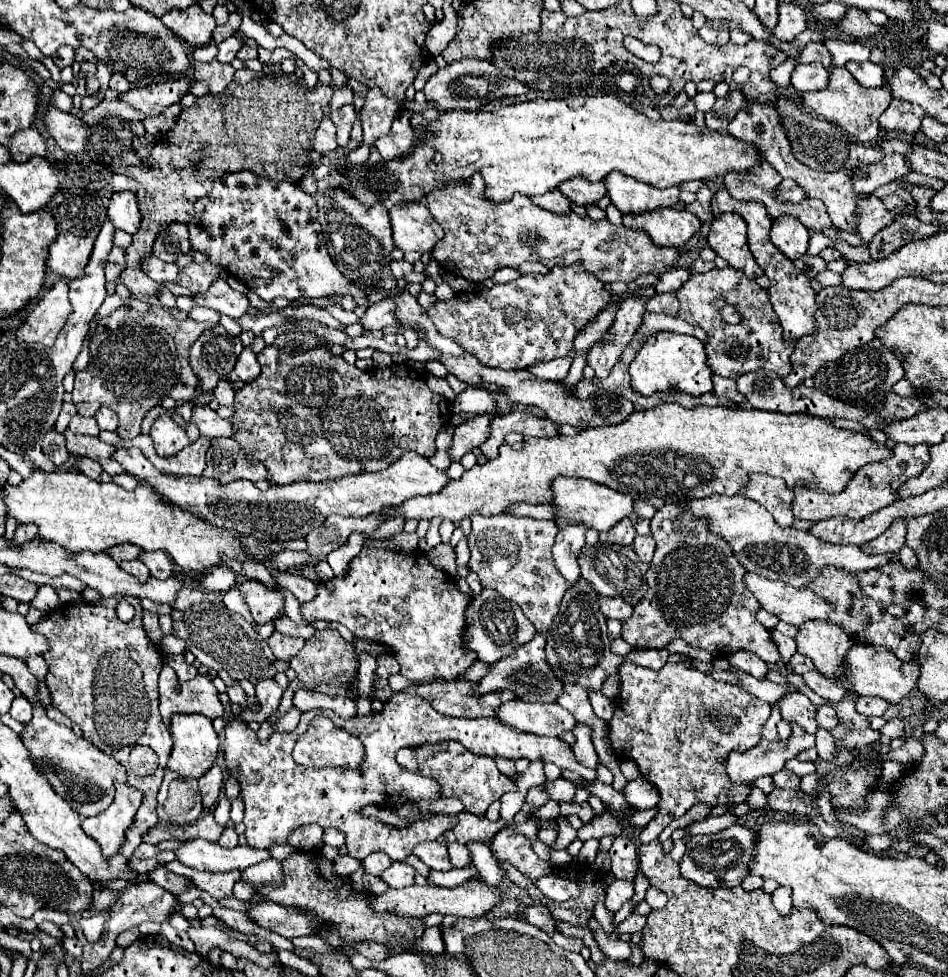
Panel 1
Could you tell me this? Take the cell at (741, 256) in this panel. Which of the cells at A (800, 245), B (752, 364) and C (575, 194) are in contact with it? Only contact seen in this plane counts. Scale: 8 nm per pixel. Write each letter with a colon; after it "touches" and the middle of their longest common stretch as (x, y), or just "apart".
A: apart
B: touches (742, 272)
C: apart

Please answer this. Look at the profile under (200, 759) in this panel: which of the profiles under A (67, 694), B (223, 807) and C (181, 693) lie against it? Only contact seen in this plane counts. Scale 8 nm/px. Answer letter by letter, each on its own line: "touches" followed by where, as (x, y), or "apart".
A: touches (172, 746)
B: apart
C: touches (189, 713)

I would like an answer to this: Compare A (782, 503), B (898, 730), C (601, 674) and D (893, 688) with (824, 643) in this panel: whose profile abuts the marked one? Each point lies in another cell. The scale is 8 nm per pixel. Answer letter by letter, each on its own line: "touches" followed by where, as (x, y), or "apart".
A: apart
B: apart
C: apart
D: touches (845, 664)

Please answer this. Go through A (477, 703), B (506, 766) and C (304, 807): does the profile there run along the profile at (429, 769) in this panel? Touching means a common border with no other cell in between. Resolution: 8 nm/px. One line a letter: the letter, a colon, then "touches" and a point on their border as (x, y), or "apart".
A: apart
B: touches (502, 772)
C: touches (432, 744)

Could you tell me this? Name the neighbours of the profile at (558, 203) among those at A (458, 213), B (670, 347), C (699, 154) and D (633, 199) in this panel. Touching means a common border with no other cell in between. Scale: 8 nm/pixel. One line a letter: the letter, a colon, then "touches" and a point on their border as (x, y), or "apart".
A: touches (548, 210)
B: apart
C: touches (545, 192)
D: apart

